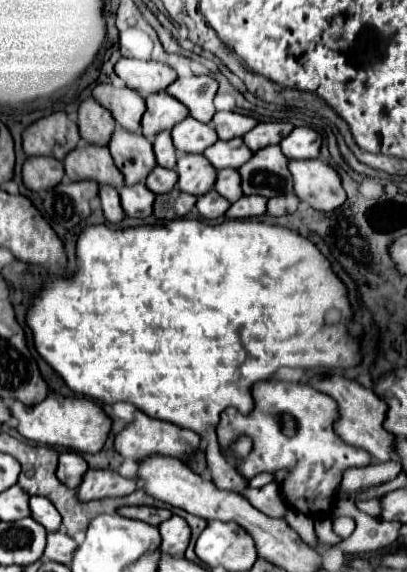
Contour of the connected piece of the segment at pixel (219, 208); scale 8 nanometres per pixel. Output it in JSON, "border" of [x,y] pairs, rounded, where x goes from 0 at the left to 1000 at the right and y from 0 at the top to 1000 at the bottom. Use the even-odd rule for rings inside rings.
{"border":[[[514,332],[509,339],[489,343],[479,360],[499,381],[538,381],[563,364],[563,353],[548,343],[538,343],[528,332]]]}

